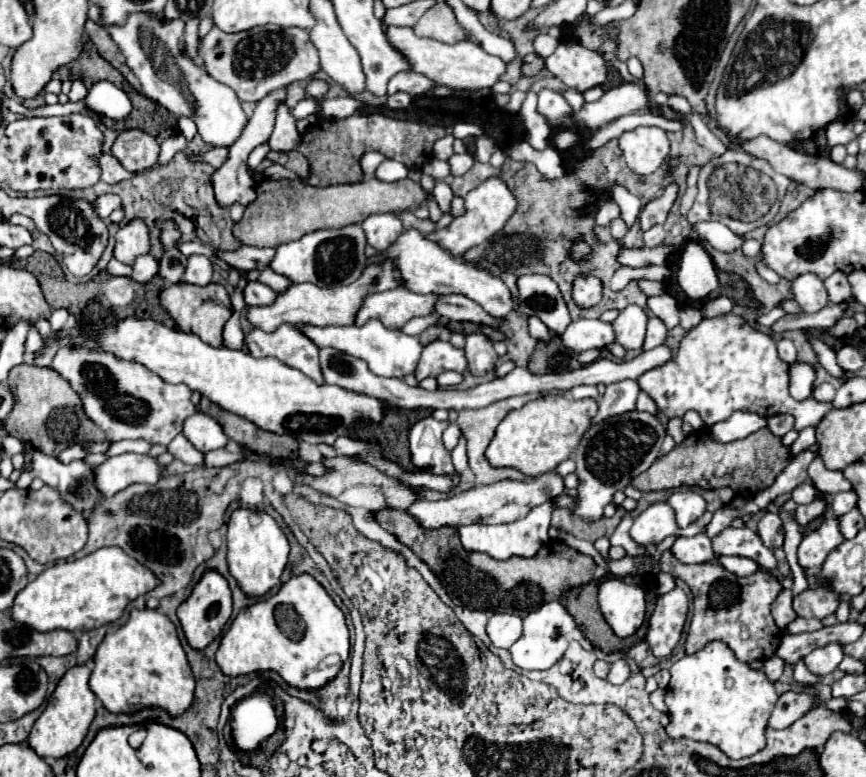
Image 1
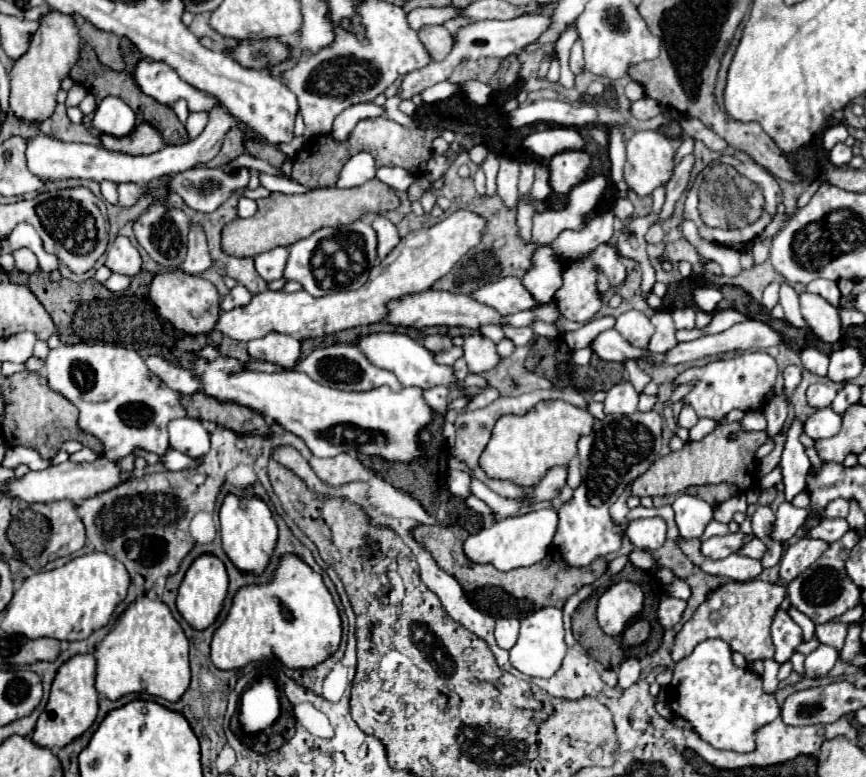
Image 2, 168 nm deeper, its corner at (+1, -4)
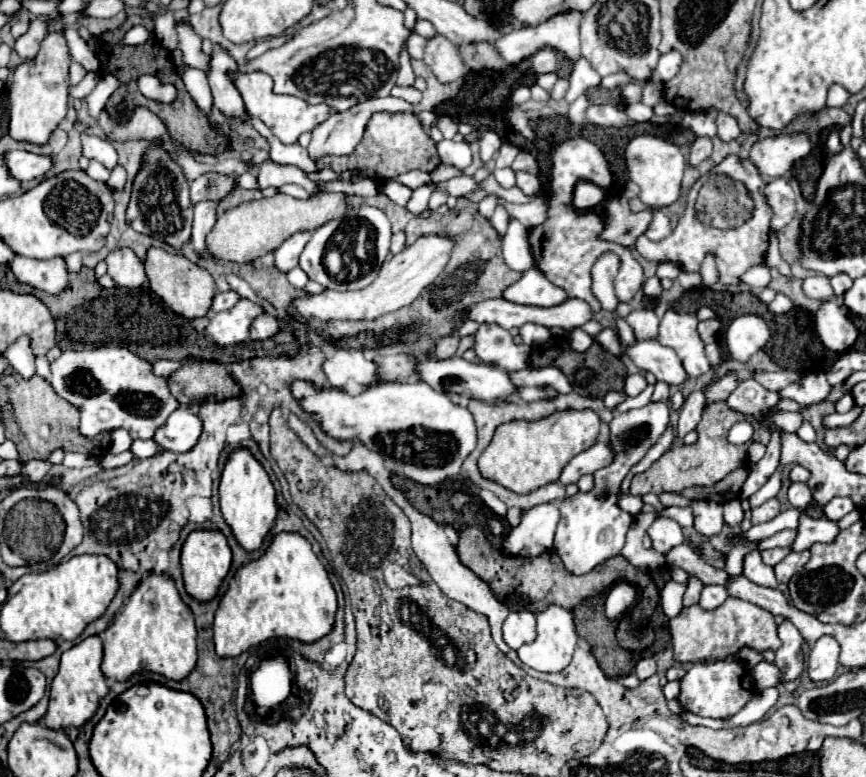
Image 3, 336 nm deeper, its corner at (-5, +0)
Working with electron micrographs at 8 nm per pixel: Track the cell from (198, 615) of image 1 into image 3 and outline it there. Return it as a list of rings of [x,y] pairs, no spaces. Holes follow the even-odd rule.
[[[191,532],[181,550],[185,590],[197,602],[211,602],[231,568],[231,550],[221,532]]]

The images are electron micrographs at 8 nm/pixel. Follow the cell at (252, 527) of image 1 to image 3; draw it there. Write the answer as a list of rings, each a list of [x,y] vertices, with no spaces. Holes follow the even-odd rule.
[[[235,450],[229,456],[219,484],[219,502],[223,518],[233,530],[233,536],[239,542],[239,546],[247,552],[259,550],[263,546],[265,536],[275,526],[279,510],[275,504],[275,488],[267,472],[247,450]]]

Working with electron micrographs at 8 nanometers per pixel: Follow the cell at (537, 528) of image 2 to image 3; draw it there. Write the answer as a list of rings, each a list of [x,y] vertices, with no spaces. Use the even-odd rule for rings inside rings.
[[[555,502],[525,510],[521,514],[519,526],[515,526],[503,540],[503,554],[515,558],[531,558],[551,550],[559,516],[561,512]]]

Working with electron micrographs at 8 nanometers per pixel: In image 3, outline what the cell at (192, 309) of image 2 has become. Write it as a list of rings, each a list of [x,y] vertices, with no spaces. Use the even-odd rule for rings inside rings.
[[[149,248],[147,252],[147,260],[145,260],[145,272],[151,284],[151,290],[179,316],[187,318],[187,320],[195,320],[195,318],[203,318],[207,316],[207,312],[211,310],[213,304],[213,296],[217,292],[215,288],[215,280],[213,276],[203,270],[201,266],[197,266],[195,262],[187,260],[185,256],[179,254],[167,254],[161,248]]]

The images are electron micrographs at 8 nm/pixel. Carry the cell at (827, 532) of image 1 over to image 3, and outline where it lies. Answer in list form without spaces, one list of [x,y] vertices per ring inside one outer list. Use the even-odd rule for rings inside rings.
[[[803,550],[803,552],[789,552],[777,566],[775,566],[775,576],[777,576],[777,582],[783,582],[787,584],[791,580],[791,576],[795,572],[799,572],[799,568],[803,568],[811,558],[811,552],[809,550]]]

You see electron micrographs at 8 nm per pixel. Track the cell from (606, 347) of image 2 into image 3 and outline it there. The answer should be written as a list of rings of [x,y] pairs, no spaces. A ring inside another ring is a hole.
[[[635,340],[623,348],[623,354],[633,360],[633,364],[645,372],[653,372],[657,380],[667,384],[681,384],[687,376],[677,354],[661,346],[657,340]]]

